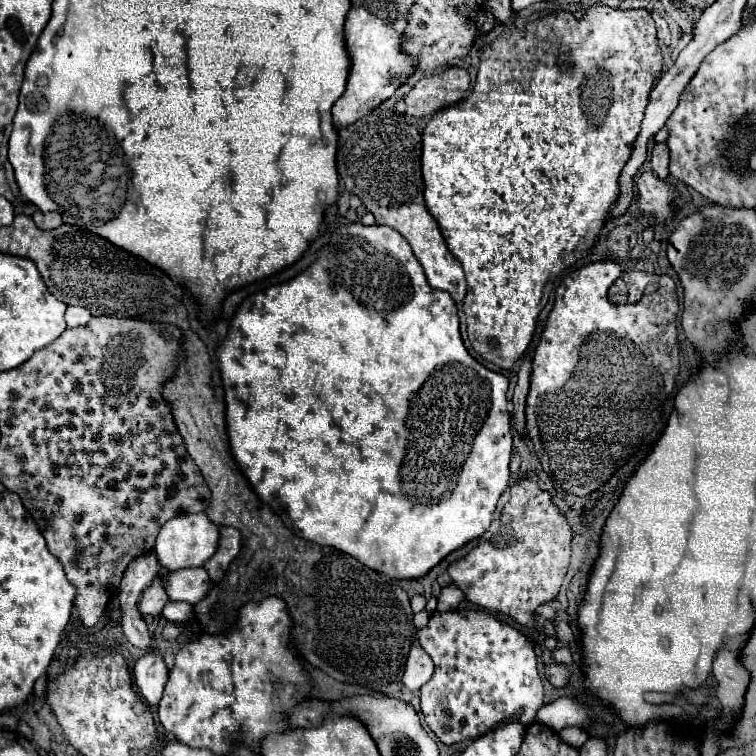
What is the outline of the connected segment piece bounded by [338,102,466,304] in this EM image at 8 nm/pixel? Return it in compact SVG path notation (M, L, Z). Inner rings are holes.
M386 102L366 114L362 120L340 130L338 174L346 190L354 192L362 204L374 214L376 224L386 224L398 230L412 246L414 256L422 264L428 284L436 290L446 290L456 304L464 300L466 280L460 262L450 254L434 216L424 204L422 178L422 128L426 118L412 118L390 108Z

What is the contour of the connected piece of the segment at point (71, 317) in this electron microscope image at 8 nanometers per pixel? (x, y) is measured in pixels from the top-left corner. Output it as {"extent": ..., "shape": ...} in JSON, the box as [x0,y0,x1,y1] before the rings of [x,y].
{"extent":[66,306,92,328],"shape":[[[68,306],[68,310],[66,310],[66,326],[68,326],[68,328],[84,326],[90,318],[92,318],[92,314],[90,314],[86,308],[80,308],[80,306]]]}

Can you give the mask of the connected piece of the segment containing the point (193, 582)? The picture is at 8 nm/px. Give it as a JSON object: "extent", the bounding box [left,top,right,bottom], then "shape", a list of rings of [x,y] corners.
{"extent":[160,568,210,604],"shape":[[[182,568],[176,572],[162,572],[160,574],[164,590],[172,602],[188,602],[196,604],[200,602],[208,588],[210,578],[206,576],[206,570],[200,568]]]}

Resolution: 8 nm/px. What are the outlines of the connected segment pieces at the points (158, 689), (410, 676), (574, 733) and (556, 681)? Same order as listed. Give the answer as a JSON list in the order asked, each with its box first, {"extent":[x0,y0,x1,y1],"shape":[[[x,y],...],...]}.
[{"extent":[132,652,168,706],"shape":[[[148,652],[144,658],[140,658],[136,662],[136,666],[132,670],[132,678],[134,678],[134,684],[136,684],[142,700],[148,706],[158,706],[158,702],[162,698],[162,690],[168,680],[168,670],[166,670],[164,660],[160,656]]]},{"extent":[404,646,434,692],"shape":[[[420,646],[412,648],[406,662],[406,670],[404,670],[404,686],[416,692],[432,678],[432,672],[434,672],[434,666],[430,656],[424,652],[424,648]]]},{"extent":[558,726,586,748],"shape":[[[568,726],[560,730],[558,736],[562,736],[562,740],[566,740],[566,744],[572,744],[574,748],[580,748],[586,742],[586,732],[580,730],[578,726]]]},{"extent":[546,664,568,686],"shape":[[[548,664],[546,666],[546,678],[550,684],[554,686],[564,686],[566,680],[568,680],[568,670],[562,666],[562,664]]]}]

